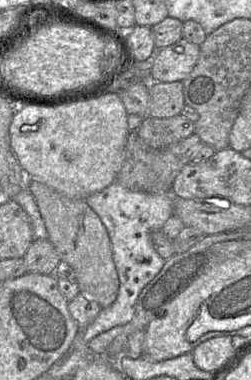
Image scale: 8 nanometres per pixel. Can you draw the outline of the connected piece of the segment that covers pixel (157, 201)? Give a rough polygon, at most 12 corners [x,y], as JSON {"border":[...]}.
{"border":[[114,181],[85,199],[108,232],[119,292],[83,328],[85,344],[132,320],[166,262],[151,233],[172,189]]}

